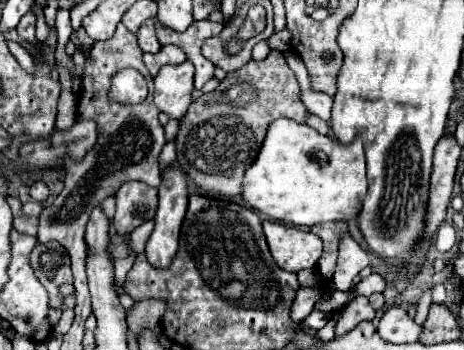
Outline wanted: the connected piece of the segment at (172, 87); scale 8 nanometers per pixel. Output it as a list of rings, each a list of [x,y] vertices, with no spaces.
[[[184,61],[182,65],[164,65],[154,79],[154,103],[160,111],[172,119],[182,119],[188,111],[194,91],[194,65]]]

